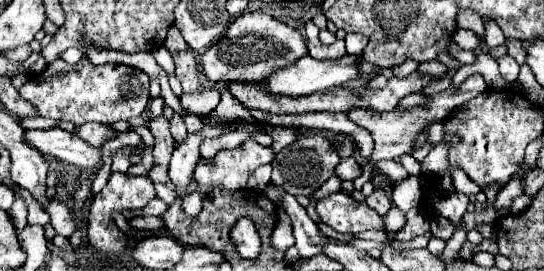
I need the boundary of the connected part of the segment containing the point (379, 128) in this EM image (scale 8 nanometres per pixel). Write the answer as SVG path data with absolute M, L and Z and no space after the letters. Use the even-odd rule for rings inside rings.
M473 74L473 76L469 76L469 78L467 78L463 84L459 84L459 86L451 84L447 90L437 92L437 94L431 94L425 104L415 106L415 108L411 108L411 110L405 110L405 112L397 112L397 110L395 110L395 112L383 112L383 114L373 114L373 112L367 112L367 110L349 110L347 116L349 116L355 124L359 124L359 126L363 126L367 132L371 132L371 136L373 136L373 140L375 140L375 150L373 150L371 162L377 162L377 160L393 160L393 158L399 158L399 156L411 152L411 148L415 146L417 136L419 136L421 132L425 132L433 122L445 120L457 106L461 106L463 102L475 98L475 96L487 92L487 90L489 90L489 86L485 84L483 76L481 76L481 74Z

